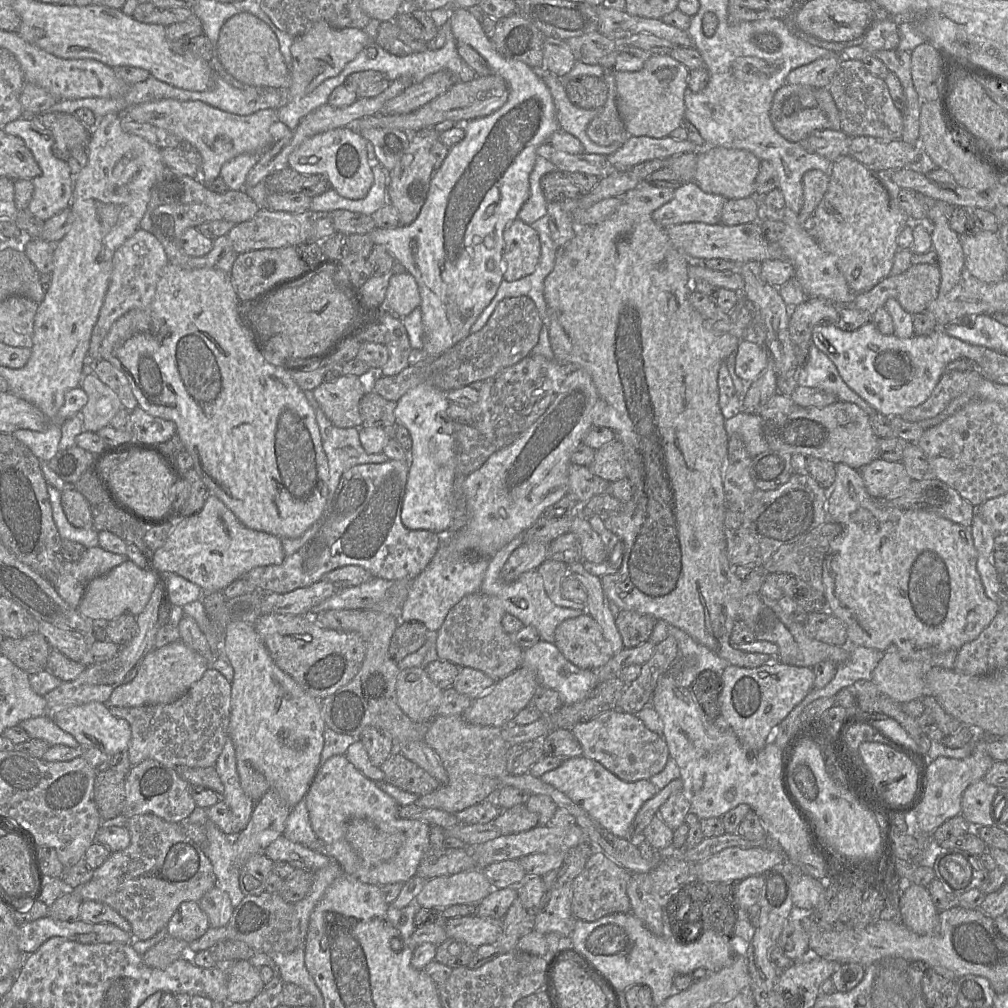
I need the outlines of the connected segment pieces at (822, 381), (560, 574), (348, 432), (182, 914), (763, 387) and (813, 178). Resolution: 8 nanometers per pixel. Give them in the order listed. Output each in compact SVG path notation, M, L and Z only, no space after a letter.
M813 342L806 363L797 369L796 380L799 386L819 388L835 394L838 401L854 403L869 416L878 413L844 382L835 364Z
M546 559L537 571L543 578L547 595L555 605L586 612L585 603L568 600L561 594L561 583L568 573L567 567L568 565L562 561Z
M312 390L303 391L308 403L315 413L319 427L322 448L325 452L328 470L328 502L332 500L339 484L341 475L348 469L359 464L383 463L389 460L385 454L368 454L363 449L359 432L356 427L338 428L325 416Z
M186 901L179 905L167 925L169 937L192 943L209 929L208 916L196 901Z
M768 354L767 369L749 387L742 402L742 410L757 413L759 408L777 392L777 368L773 357Z
M810 170L803 175L803 207L799 212L801 224L807 230L809 219L821 202L829 186L830 176L821 170Z

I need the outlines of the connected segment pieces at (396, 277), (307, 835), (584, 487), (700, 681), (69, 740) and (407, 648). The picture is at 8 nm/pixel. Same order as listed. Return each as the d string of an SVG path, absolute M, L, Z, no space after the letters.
M409 272L393 274L389 280L383 310L399 318L410 314L421 303L419 288Z
M305 797L291 809L282 836L312 850L319 849L320 840L312 828Z
M572 463L569 467L569 492L576 496L579 505L595 495L607 493L610 483L595 475L587 466Z
M711 670L701 672L689 690L705 716L713 722L721 722L721 712L718 705L718 697L722 690L720 674Z
M50 714L24 720L19 725L27 732L31 739L44 740L50 746L65 745L72 748L80 746L72 735L56 725Z
M418 621L399 622L389 643L389 656L399 663L407 655L416 652L427 640L428 630Z

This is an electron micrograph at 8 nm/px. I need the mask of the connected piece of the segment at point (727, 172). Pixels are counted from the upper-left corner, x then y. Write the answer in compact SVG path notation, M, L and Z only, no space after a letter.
M708 146L698 152L694 181L704 192L721 195L727 200L751 197L755 195L760 162L760 159L747 150Z

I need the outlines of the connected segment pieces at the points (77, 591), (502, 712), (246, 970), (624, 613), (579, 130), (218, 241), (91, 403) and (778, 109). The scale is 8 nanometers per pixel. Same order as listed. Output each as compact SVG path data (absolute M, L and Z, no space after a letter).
M99 546L88 548L75 562L63 560L53 586L69 606L77 608L91 580L127 560L127 555L115 554Z
M520 666L473 700L463 718L475 725L504 728L530 704L539 686L535 673Z
M247 960L223 965L227 971L227 1003L250 1003L264 988L259 968Z
M620 610L615 624L622 636L624 648L634 648L650 640L657 620L632 610Z
M550 71L539 72L539 74L552 95L560 128L576 137L582 143L586 153L607 156L617 151L631 136L628 132L624 132L620 140L608 146L594 143L588 137L586 129L589 122L599 113L600 109L580 108L569 101L570 99L567 97L558 76Z
M162 204L152 212L152 232L162 244L170 264L183 269L193 270L199 268L213 268L229 252L233 251L232 243L228 235L223 235L213 240L212 250L205 256L193 257L187 255L181 247L180 238L184 231L190 227L197 228L202 223L223 220L220 214L203 204Z
M95 373L85 377L83 390L88 395L88 402L81 410L85 431L96 433L101 428L110 425L117 412L125 408L118 395Z
M785 83L775 92L770 119L776 131L786 140L799 142L815 130L831 128L816 100L816 89Z

